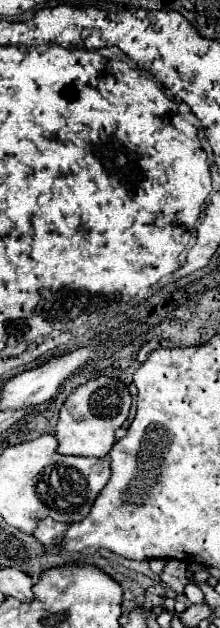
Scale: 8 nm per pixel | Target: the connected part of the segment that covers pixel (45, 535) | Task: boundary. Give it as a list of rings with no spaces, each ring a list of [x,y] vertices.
[[[44,518],[44,520],[38,520],[38,526],[36,526],[36,532],[34,536],[44,544],[44,546],[50,546],[54,542],[56,536],[62,536],[66,532],[66,526],[52,520],[52,518]]]

